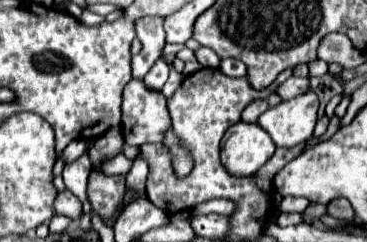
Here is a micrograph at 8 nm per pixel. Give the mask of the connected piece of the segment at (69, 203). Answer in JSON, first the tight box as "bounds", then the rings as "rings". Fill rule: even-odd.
{"bounds":[54,190,84,220],"rings":[[[64,190],[58,194],[56,202],[54,202],[54,210],[56,214],[62,214],[62,216],[68,216],[72,220],[78,220],[84,210],[82,210],[82,202],[78,196],[74,196],[70,190]]]}

